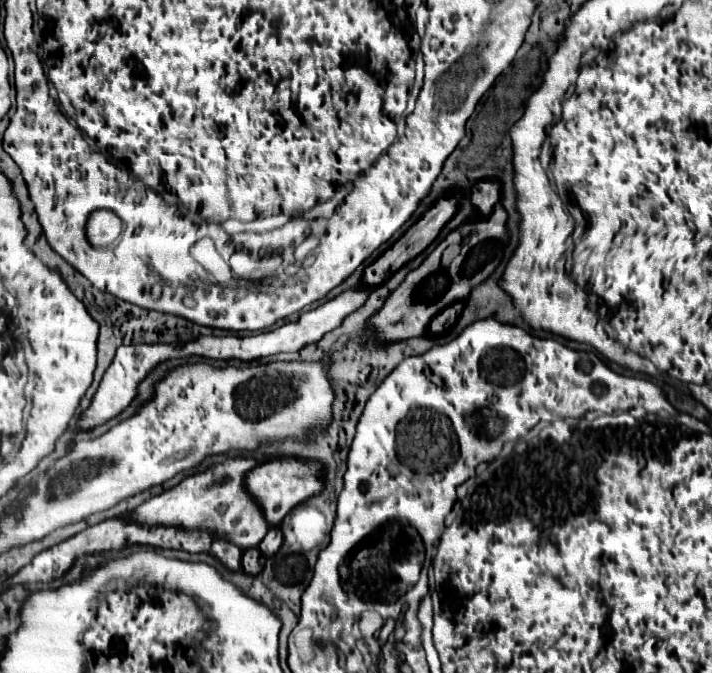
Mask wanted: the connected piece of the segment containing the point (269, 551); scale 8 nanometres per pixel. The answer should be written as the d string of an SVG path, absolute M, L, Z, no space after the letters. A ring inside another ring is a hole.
M271 527L269 533L263 537L263 541L259 543L259 551L265 555L265 557L271 557L279 551L283 543L283 535L281 535L281 529L279 527Z

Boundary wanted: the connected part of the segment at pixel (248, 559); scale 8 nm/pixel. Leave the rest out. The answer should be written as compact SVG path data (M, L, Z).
M251 549L251 551L243 551L243 561L241 561L241 565L243 565L243 573L245 573L245 575L255 577L255 575L259 575L259 573L263 571L265 559L263 559L263 555L259 555L257 549Z

